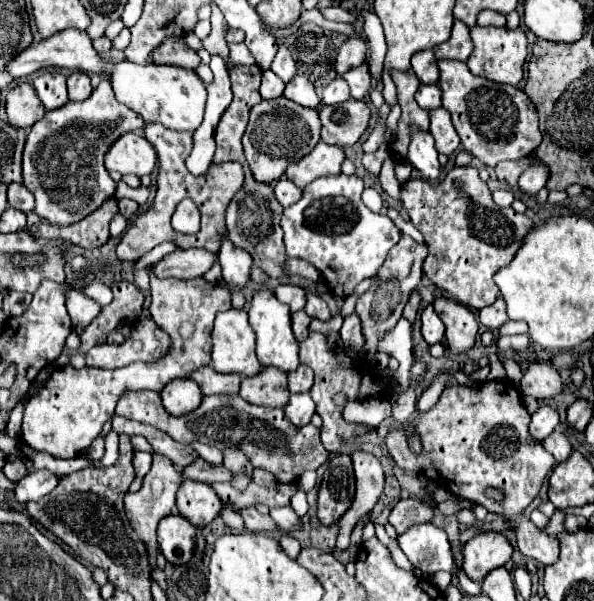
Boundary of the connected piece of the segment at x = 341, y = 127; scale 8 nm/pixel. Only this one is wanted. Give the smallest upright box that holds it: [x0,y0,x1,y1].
[319,100,369,148]

